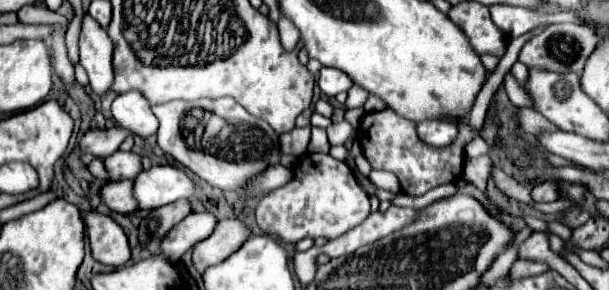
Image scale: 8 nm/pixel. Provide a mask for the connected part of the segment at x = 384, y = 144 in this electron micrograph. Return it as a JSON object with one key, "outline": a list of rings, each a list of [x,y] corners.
{"outline":[[[385,108],[381,112],[369,112],[365,118],[361,118],[359,128],[357,128],[357,138],[363,148],[363,156],[369,160],[371,170],[385,170],[393,172],[399,178],[401,192],[407,196],[423,196],[425,192],[441,186],[455,182],[457,176],[463,170],[465,162],[465,144],[469,144],[473,138],[477,138],[481,132],[475,130],[469,122],[457,122],[459,126],[459,136],[451,146],[445,148],[431,148],[423,144],[417,138],[417,124],[413,120],[405,120],[397,116],[397,112],[391,112],[391,108]]]}

